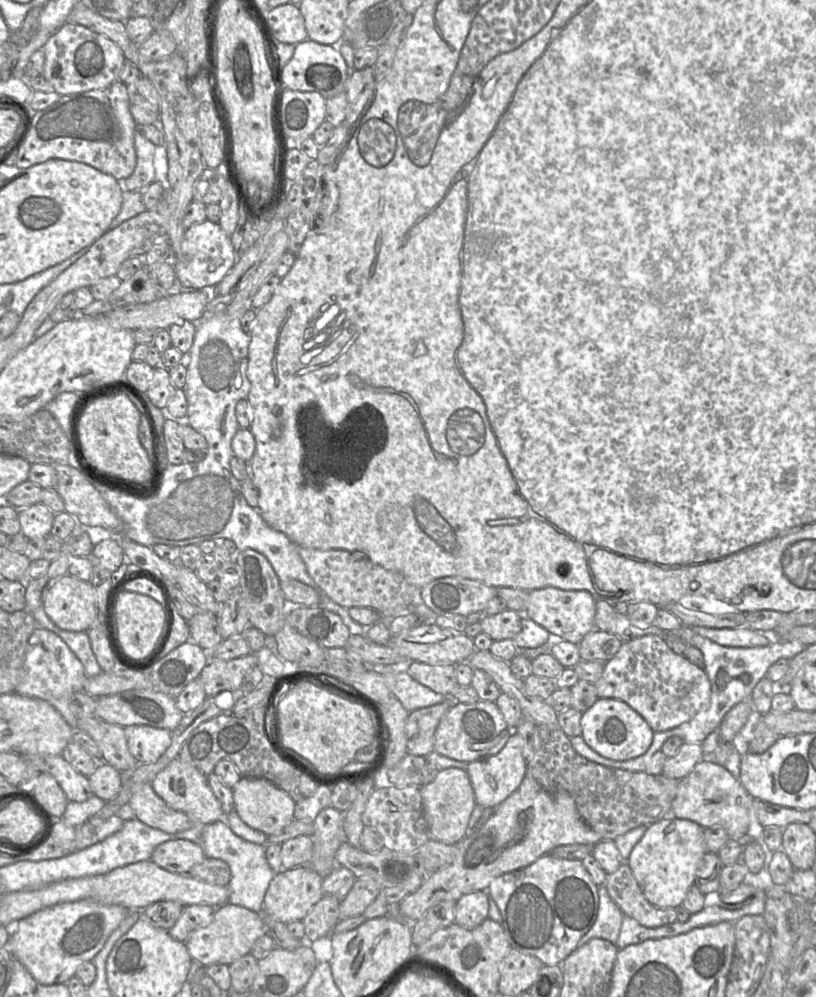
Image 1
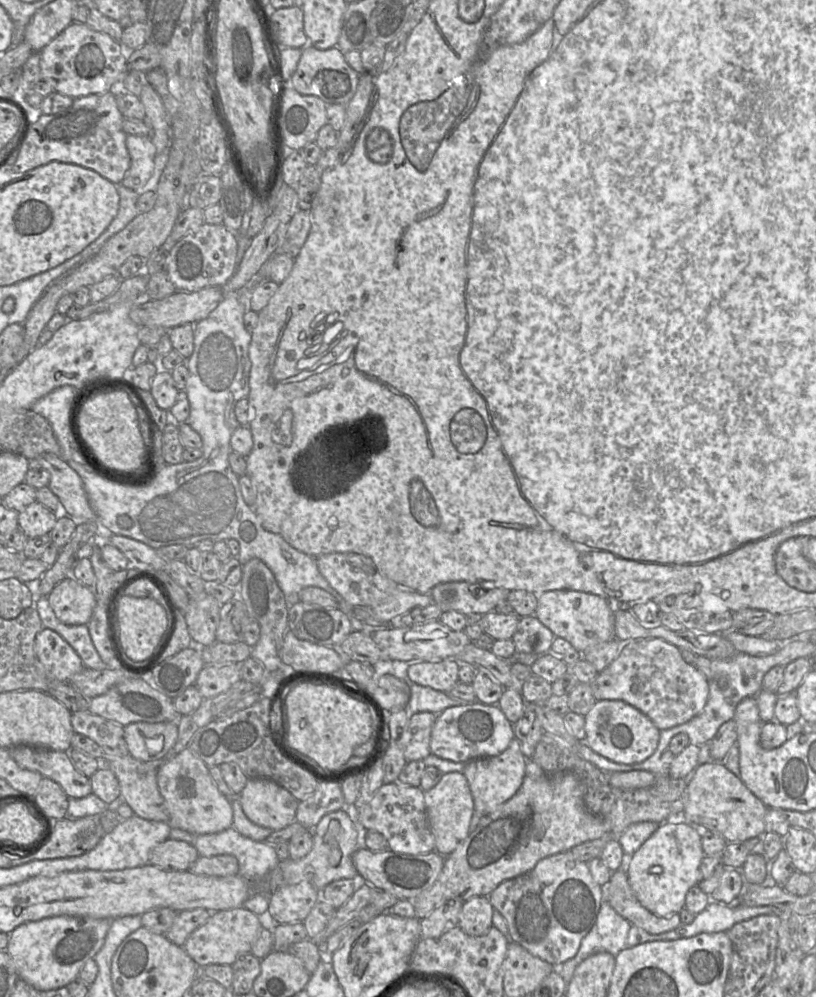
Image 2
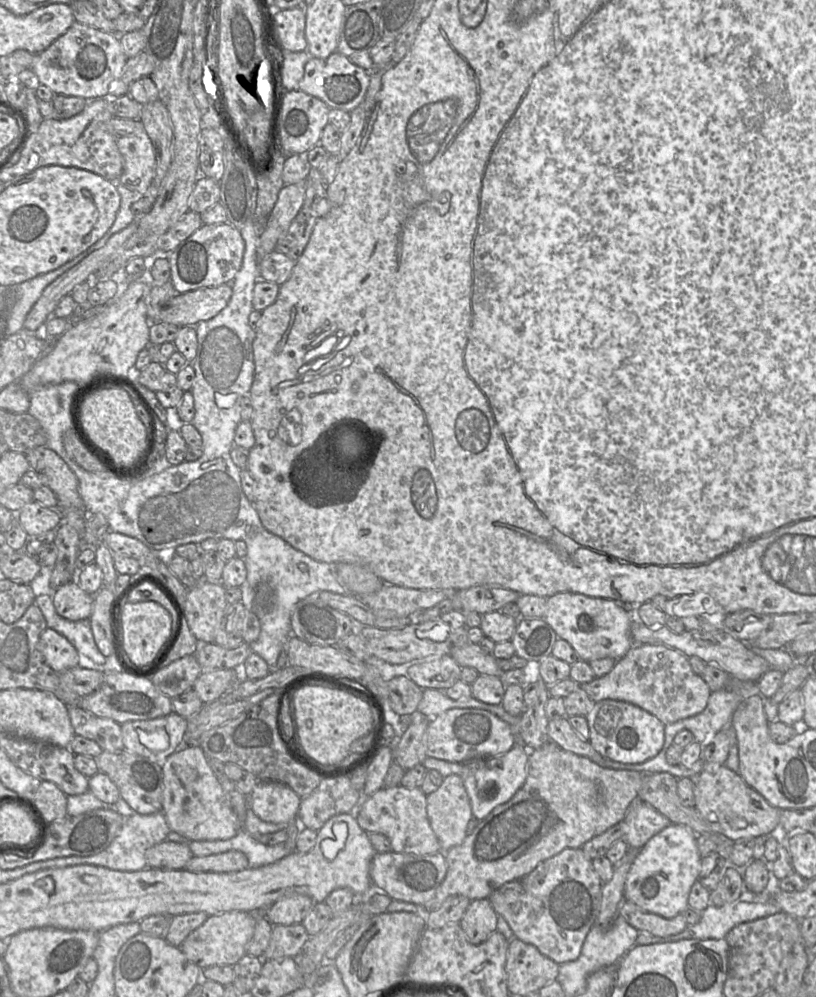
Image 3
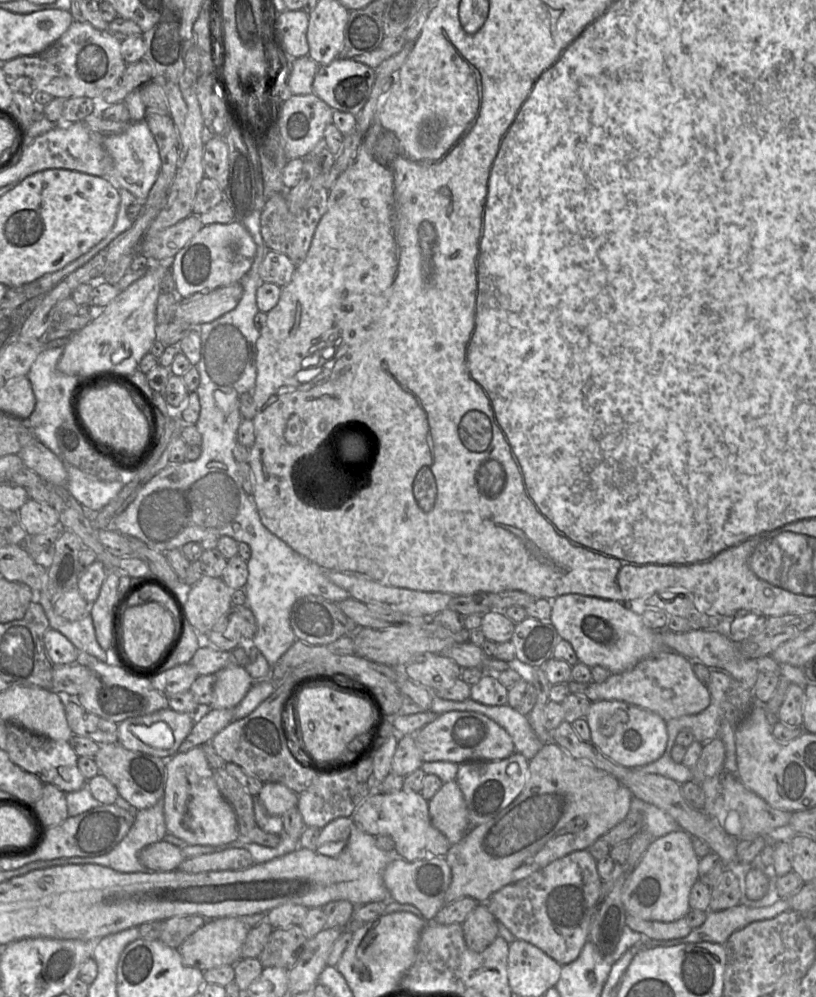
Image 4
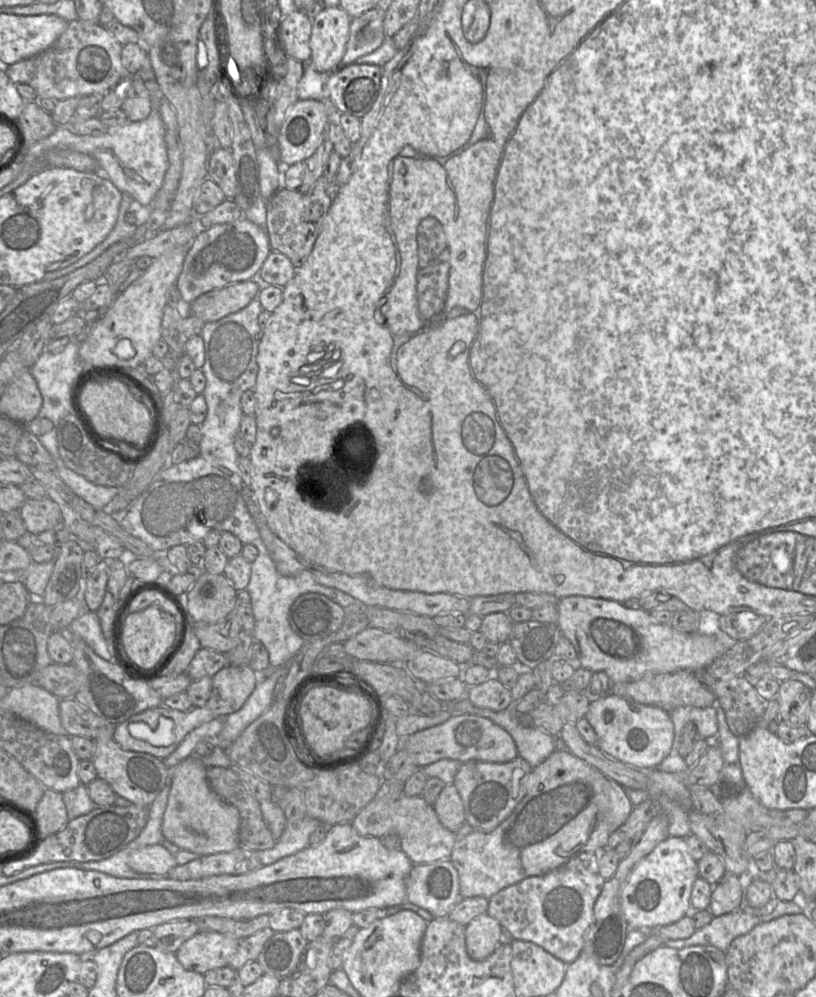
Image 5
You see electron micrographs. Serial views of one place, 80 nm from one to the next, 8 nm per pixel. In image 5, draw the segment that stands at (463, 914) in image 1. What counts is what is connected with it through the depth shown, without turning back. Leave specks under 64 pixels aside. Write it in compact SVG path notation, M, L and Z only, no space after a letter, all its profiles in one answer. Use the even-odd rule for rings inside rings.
M488 913L475 917L465 926L466 951L476 961L489 957L501 943L502 926Z

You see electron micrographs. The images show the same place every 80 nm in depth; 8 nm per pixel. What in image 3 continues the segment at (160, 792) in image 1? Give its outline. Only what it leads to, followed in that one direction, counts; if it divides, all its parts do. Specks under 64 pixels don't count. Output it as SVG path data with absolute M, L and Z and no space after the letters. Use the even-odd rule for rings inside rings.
M198 744L180 747L162 762L162 811L171 831L190 841L227 840L240 830L233 807Z

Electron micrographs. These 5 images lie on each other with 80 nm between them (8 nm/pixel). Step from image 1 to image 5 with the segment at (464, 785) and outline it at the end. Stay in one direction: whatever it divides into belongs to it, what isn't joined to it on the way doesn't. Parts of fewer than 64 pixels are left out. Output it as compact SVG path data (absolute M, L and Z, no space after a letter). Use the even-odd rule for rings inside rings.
M454 784L443 788L433 809L441 824L452 833L456 834L466 823L464 805Z

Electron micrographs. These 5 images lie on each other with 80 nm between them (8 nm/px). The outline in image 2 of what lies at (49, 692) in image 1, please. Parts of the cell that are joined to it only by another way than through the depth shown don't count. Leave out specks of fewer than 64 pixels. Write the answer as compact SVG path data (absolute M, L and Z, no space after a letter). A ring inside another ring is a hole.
M44 628L36 635L34 650L40 663L59 681L69 682L85 668L71 645L51 629Z

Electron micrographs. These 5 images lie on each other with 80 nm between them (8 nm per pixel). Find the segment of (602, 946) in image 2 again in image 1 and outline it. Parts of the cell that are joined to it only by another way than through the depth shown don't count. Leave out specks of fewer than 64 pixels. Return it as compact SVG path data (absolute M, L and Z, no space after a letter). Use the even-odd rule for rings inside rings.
M605 885L598 887L598 896L599 906L596 920L590 930L579 940L578 947L593 938L604 939L616 944L619 937L623 912L611 899Z

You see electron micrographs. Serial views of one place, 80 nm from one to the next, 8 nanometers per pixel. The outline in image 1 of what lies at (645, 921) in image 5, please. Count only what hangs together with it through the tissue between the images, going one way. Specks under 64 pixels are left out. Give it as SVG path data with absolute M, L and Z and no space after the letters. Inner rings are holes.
M665 818L647 827L627 860L642 893L658 908L679 908L694 885L700 862L705 855L704 828L688 819Z

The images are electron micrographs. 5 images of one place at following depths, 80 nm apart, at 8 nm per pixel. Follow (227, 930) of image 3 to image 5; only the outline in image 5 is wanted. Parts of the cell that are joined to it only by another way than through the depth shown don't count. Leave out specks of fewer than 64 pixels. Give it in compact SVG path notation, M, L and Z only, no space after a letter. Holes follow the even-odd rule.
M200 931L185 941L175 955L186 970L204 975L210 970L228 966L239 942L226 934Z

